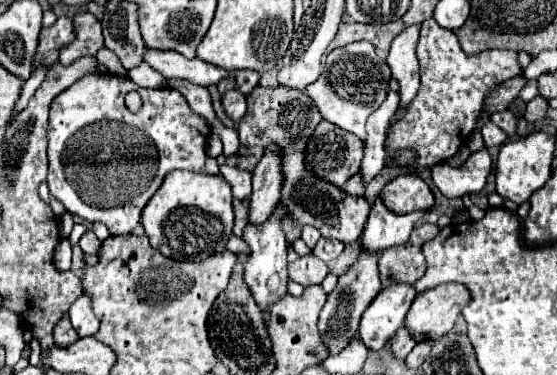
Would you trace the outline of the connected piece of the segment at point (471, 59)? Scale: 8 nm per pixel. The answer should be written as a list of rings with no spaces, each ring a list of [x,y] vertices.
[[[435,19],[423,21],[419,43],[419,73],[421,87],[411,105],[407,105],[403,117],[389,125],[385,139],[385,167],[401,169],[395,161],[397,149],[415,149],[415,161],[411,169],[415,173],[429,171],[439,163],[455,157],[459,147],[469,141],[475,131],[477,119],[483,113],[485,97],[501,83],[523,75],[523,67],[517,61],[517,53],[503,53],[499,49],[489,49],[487,53],[467,55],[463,53],[457,37],[449,29],[441,29]]]

